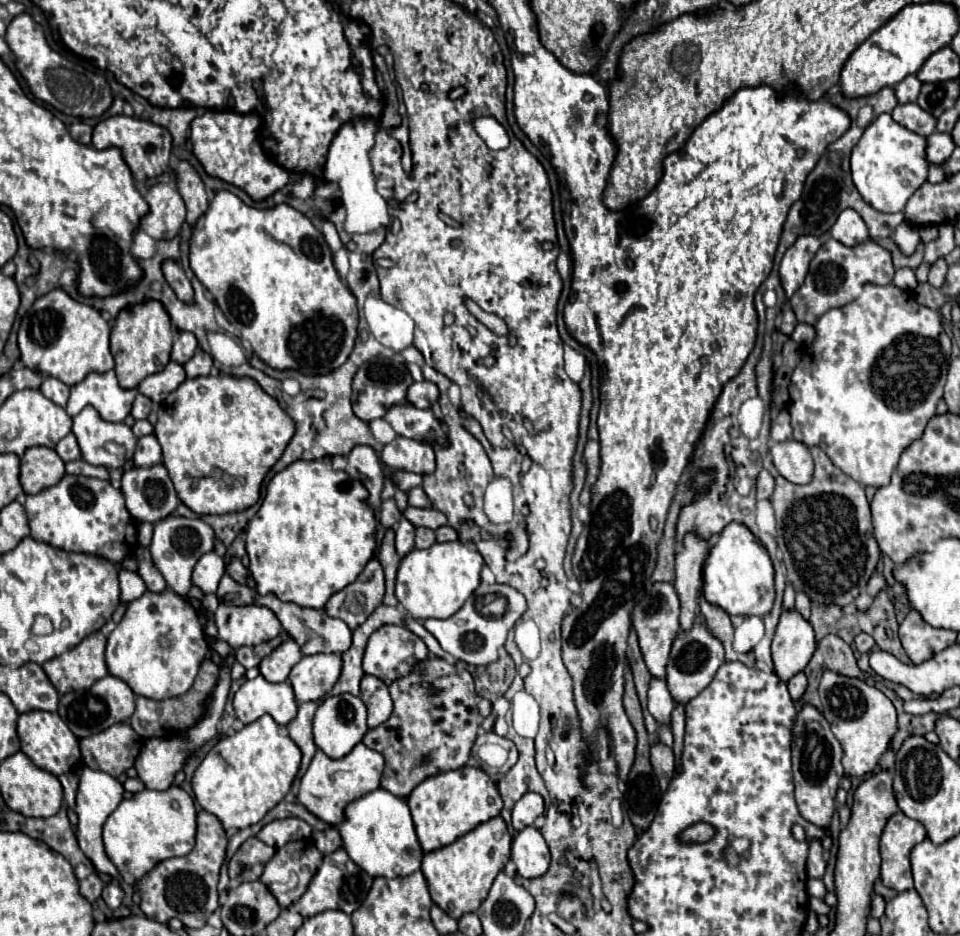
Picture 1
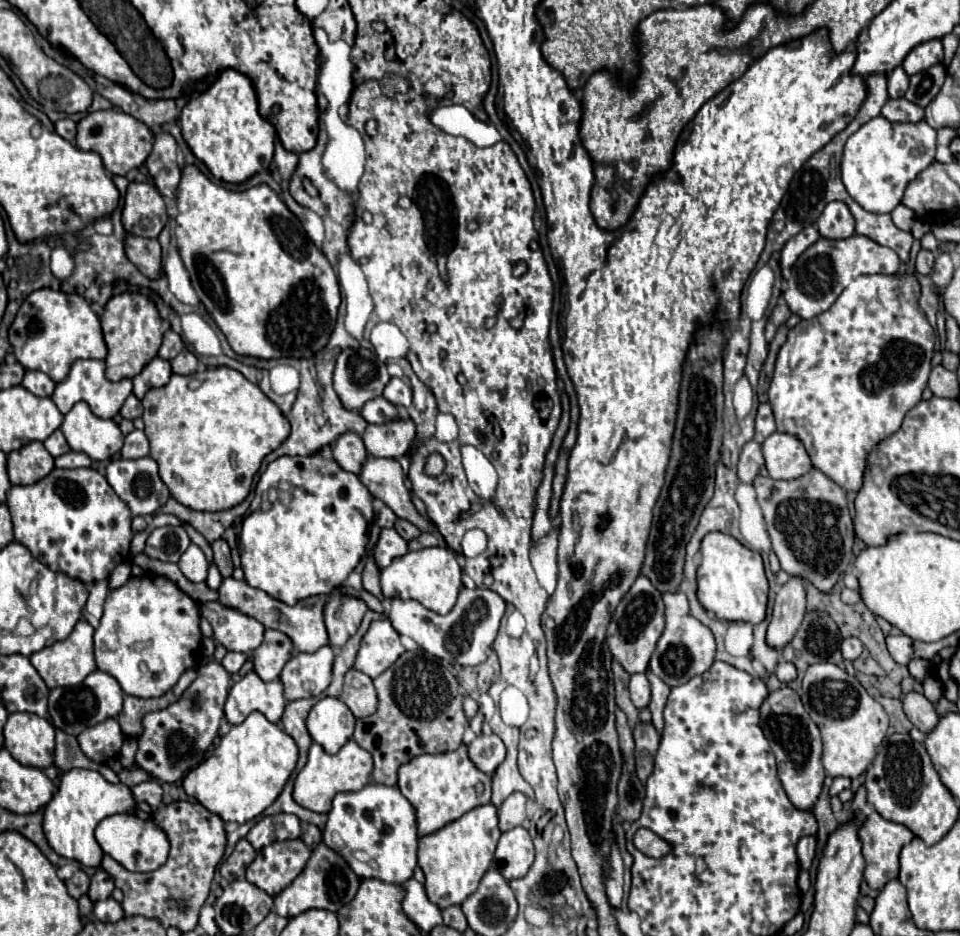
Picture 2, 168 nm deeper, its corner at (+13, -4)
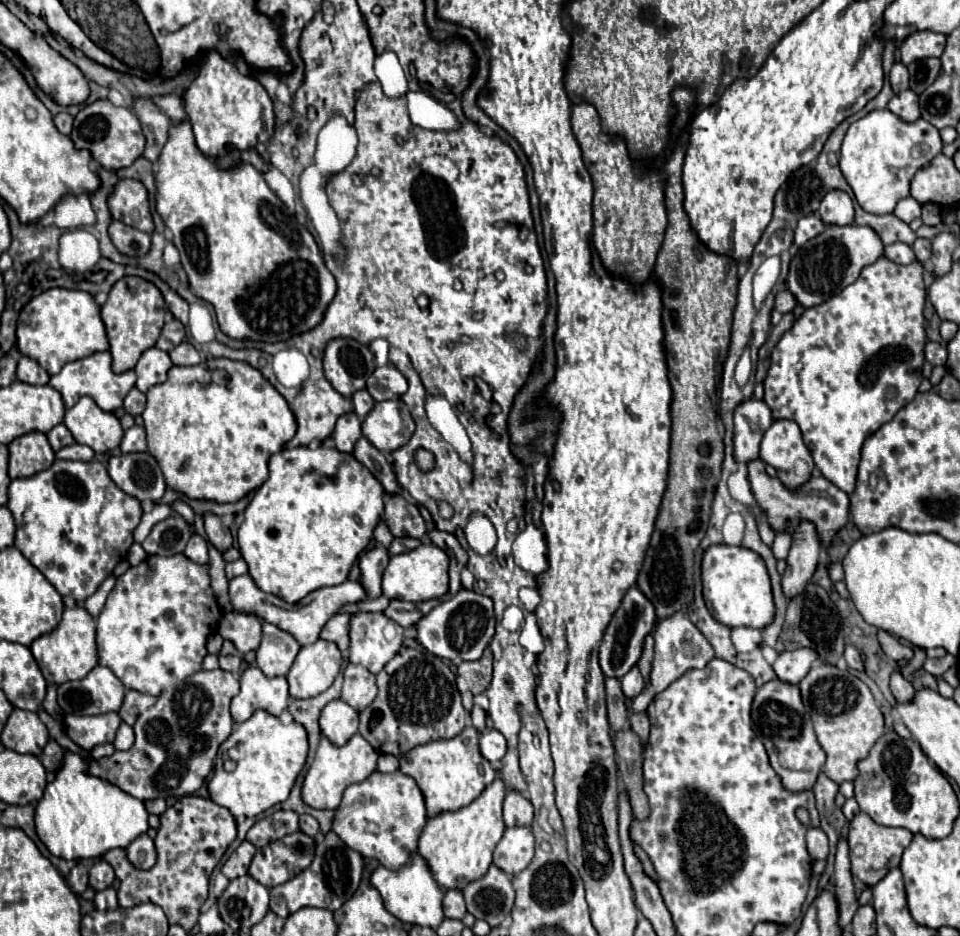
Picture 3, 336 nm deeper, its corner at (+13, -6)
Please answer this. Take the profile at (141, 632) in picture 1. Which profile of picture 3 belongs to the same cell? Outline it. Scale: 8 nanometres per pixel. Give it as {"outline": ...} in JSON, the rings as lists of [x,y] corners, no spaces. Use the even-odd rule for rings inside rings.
{"outline":[[[183,553],[169,557],[147,555],[141,565],[129,567],[121,577],[117,577],[117,583],[97,619],[99,663],[109,667],[127,689],[159,695],[167,685],[179,683],[201,671],[203,657],[207,655],[207,637],[215,633],[221,617],[223,611],[211,589],[209,563],[193,563]]]}

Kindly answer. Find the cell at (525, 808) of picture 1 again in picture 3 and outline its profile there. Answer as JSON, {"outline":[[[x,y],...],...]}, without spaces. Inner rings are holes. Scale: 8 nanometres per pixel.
{"outline":[[[507,791],[503,801],[503,821],[507,827],[515,825],[531,825],[533,821],[533,805],[519,791]]]}

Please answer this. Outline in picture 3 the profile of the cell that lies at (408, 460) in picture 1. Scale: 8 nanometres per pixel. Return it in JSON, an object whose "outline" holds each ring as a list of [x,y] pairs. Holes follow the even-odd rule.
{"outline":[[[401,399],[377,401],[363,421],[363,435],[379,451],[403,447],[415,431],[413,417]]]}

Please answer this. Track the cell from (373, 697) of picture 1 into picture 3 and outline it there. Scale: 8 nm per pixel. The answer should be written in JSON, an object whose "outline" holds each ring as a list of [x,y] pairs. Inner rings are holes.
{"outline":[[[349,663],[345,667],[345,681],[343,681],[343,695],[341,699],[349,703],[353,709],[363,711],[377,695],[375,675],[369,673],[361,665]]]}

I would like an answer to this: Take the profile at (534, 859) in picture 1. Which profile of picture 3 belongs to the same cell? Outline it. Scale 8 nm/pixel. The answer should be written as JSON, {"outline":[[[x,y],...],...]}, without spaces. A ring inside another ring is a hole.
{"outline":[[[507,827],[493,851],[493,863],[509,875],[521,873],[533,859],[535,837],[531,827]]]}

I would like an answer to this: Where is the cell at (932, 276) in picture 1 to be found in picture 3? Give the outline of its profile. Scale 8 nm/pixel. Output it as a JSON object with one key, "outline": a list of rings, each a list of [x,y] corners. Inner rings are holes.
{"outline":[[[917,237],[915,243],[913,243],[913,251],[915,251],[915,255],[917,255],[919,261],[927,261],[929,255],[931,255],[931,241]]]}

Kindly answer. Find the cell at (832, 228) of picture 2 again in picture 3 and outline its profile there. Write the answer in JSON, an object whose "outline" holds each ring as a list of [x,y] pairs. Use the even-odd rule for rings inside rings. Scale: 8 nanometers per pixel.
{"outline":[[[841,189],[829,191],[821,199],[819,215],[821,215],[821,219],[825,219],[827,225],[849,225],[849,223],[853,223],[851,197]]]}

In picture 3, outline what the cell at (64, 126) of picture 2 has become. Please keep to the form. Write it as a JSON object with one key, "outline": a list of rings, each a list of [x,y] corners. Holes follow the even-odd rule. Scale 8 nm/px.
{"outline":[[[57,113],[57,115],[53,117],[53,121],[55,121],[55,127],[57,127],[63,135],[69,135],[69,133],[71,133],[71,129],[73,129],[73,117],[71,117],[69,113]]]}

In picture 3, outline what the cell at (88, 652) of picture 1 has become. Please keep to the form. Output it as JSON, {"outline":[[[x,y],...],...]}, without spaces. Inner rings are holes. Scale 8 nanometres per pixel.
{"outline":[[[77,605],[73,609],[65,609],[63,617],[57,625],[57,629],[37,637],[31,643],[31,653],[39,663],[39,669],[43,677],[49,683],[65,683],[83,679],[95,665],[97,665],[97,645],[95,645],[95,619],[87,613],[83,605]]]}

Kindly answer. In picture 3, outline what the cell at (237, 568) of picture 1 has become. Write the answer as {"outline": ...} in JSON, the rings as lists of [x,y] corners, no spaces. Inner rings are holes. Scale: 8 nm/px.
{"outline":[[[205,513],[203,515],[203,521],[205,521],[205,533],[207,533],[207,539],[211,541],[211,545],[215,545],[219,551],[225,551],[231,547],[231,533],[229,529],[221,523],[221,519],[213,513]]]}

